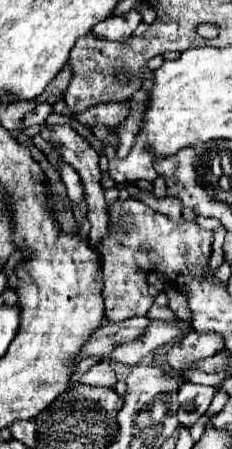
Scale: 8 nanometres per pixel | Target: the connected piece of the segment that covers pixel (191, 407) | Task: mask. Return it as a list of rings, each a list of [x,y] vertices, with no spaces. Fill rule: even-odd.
[[[185,383],[179,391],[179,423],[183,427],[193,427],[193,423],[197,423],[207,413],[213,395],[215,387]]]

